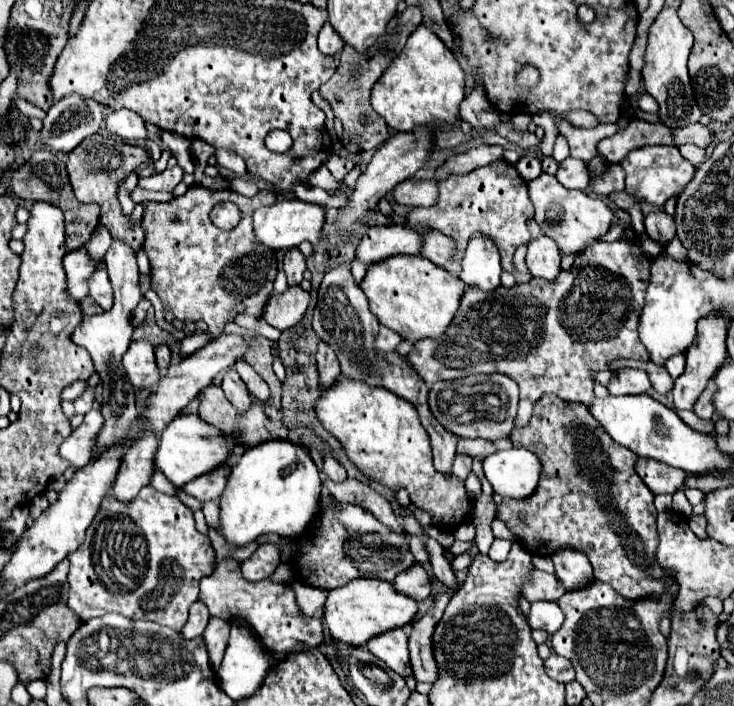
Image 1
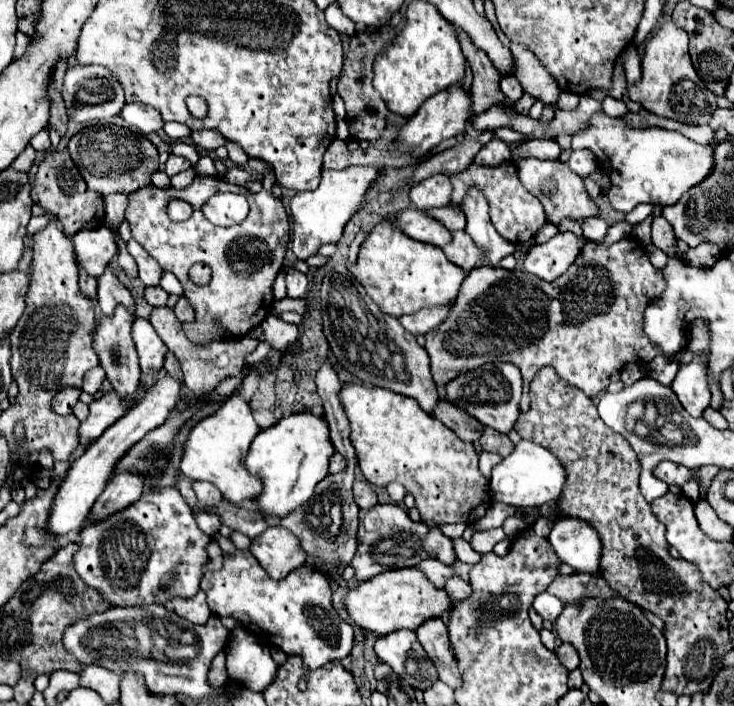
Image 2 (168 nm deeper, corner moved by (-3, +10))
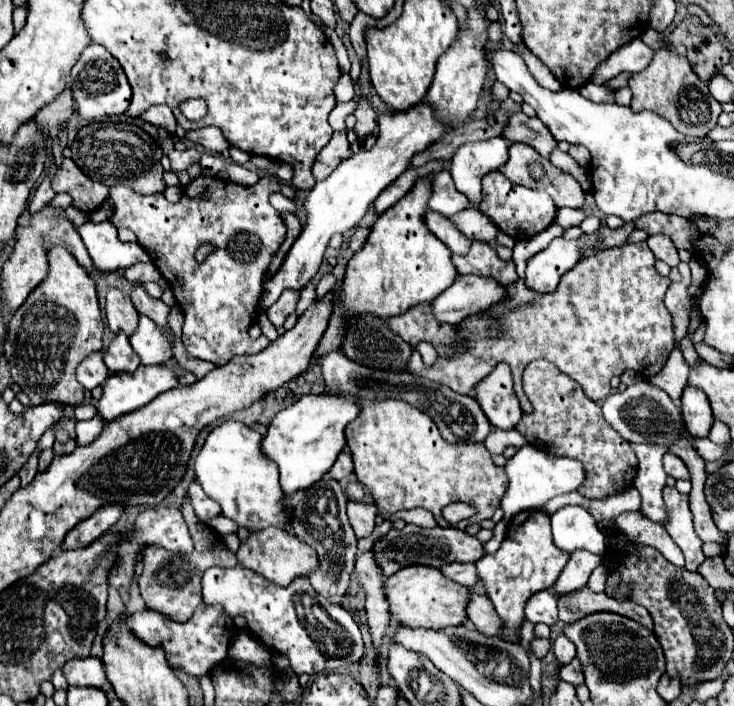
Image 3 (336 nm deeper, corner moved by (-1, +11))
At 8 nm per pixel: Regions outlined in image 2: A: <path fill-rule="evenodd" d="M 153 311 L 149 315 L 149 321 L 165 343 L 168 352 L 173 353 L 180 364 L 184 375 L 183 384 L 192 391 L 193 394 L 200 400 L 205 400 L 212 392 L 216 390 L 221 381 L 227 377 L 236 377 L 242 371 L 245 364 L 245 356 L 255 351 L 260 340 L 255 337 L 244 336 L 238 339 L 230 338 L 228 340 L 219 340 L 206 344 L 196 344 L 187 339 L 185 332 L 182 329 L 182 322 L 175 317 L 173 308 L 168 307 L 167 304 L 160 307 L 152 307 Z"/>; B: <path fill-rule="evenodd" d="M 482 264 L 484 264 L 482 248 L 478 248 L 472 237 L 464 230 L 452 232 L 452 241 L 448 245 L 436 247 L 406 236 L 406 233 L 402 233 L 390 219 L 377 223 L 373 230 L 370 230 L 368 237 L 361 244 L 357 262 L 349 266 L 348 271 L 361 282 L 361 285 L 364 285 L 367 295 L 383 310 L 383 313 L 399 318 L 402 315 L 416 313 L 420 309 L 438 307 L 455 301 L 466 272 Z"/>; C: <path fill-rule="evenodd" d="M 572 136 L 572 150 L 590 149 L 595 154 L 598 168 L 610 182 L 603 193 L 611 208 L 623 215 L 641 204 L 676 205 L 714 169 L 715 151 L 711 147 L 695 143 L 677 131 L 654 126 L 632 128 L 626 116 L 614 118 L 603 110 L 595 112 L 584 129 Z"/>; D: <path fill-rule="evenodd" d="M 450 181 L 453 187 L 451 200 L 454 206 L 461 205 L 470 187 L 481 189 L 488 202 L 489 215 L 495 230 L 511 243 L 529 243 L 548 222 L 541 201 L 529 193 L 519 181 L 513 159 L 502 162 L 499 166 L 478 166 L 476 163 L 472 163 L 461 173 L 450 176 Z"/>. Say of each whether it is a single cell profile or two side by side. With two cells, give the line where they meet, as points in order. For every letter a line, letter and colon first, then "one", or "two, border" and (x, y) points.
A: one
B: two, border (442, 247), (441, 251), (445, 256), (465, 272)
C: one
D: one

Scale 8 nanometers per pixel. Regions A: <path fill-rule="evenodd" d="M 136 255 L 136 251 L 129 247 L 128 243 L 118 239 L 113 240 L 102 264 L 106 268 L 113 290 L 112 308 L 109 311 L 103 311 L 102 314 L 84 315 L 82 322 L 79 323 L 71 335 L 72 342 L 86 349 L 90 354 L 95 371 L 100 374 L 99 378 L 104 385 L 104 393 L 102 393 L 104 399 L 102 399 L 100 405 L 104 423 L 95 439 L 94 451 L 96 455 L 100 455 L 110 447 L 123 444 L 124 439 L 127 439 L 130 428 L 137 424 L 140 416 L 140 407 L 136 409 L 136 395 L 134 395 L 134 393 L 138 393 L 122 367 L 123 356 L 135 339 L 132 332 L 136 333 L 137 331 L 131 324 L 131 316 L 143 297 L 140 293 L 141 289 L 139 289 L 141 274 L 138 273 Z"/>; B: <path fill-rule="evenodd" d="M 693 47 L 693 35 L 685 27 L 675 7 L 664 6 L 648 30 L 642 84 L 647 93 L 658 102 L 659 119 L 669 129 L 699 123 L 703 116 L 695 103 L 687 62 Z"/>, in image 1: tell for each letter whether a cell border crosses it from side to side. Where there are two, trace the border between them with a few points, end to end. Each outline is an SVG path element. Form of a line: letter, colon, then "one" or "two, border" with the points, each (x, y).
A: one
B: one

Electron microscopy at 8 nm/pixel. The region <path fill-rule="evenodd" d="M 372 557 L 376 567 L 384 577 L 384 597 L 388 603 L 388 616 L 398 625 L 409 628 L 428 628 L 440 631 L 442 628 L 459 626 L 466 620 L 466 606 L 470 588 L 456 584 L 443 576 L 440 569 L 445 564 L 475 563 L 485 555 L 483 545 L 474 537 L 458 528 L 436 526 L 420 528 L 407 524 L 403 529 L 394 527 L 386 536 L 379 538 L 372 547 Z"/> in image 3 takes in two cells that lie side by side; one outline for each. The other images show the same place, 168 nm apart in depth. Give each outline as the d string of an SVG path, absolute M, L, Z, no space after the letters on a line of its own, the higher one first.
M407 524L403 529L392 527L386 536L374 542L372 548L372 557L383 577L413 564L441 569L445 564L475 563L485 555L483 545L464 530L442 526L420 528L414 524Z
M411 565L384 577L384 597L388 603L388 616L398 625L409 628L442 628L459 626L466 620L466 606L470 588L456 584L443 576L440 569L424 565Z

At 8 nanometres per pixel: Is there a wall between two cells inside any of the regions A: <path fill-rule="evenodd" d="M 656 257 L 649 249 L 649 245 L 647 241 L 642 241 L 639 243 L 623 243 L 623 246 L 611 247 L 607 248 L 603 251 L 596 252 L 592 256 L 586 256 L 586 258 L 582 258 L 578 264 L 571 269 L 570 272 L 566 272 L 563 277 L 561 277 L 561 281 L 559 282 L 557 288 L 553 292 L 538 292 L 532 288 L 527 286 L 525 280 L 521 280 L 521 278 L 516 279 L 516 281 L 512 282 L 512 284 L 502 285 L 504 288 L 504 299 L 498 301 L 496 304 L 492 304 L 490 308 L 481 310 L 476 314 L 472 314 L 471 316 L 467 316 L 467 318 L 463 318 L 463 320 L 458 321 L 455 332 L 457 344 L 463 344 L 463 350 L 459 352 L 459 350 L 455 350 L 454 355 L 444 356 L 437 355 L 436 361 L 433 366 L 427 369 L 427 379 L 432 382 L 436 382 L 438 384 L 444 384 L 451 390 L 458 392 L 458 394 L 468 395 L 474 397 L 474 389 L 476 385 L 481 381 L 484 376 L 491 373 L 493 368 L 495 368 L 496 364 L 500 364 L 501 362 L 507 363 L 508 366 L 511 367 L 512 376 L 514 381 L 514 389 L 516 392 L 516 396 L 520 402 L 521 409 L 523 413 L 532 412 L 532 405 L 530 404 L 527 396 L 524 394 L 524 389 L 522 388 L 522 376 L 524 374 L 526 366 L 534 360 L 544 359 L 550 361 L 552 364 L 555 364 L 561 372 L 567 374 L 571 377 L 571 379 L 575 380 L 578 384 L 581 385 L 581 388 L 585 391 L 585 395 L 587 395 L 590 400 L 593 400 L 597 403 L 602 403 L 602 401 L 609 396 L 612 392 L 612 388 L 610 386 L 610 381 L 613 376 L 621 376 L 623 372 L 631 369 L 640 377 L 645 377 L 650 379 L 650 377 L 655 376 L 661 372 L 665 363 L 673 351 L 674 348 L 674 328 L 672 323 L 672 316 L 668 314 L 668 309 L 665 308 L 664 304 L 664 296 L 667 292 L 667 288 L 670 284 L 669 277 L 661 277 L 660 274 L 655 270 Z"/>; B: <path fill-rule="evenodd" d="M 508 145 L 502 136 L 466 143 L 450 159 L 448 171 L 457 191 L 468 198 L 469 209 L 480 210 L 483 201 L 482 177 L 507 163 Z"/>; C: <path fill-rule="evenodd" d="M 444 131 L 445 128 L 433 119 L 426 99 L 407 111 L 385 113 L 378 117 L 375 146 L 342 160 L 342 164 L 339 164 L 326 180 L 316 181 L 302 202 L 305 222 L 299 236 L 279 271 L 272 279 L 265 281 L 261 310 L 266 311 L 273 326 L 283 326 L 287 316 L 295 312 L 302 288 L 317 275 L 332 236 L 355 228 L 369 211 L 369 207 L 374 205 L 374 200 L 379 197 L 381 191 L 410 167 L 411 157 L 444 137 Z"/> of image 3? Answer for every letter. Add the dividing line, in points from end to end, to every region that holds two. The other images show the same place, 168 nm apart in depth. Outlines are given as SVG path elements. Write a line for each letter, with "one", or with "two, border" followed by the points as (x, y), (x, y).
A: one
B: one
C: two, border (301, 289), (287, 287), (265, 310)

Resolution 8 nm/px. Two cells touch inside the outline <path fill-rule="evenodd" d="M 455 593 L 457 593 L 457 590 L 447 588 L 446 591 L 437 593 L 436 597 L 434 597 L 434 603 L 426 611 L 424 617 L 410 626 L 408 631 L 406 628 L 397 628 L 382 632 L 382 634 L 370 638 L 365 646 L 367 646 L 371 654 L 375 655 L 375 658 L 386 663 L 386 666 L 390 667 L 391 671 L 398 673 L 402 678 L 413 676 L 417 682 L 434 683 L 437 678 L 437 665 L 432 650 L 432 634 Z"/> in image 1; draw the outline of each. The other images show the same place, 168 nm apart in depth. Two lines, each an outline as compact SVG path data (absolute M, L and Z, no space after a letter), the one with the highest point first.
M447 588L446 591L437 593L434 603L426 611L424 617L408 629L409 661L413 678L417 682L431 684L436 681L437 665L432 650L432 634L455 593L457 590Z
M397 628L382 632L370 638L365 646L375 658L380 659L391 671L405 678L413 676L409 661L408 631L406 628Z

